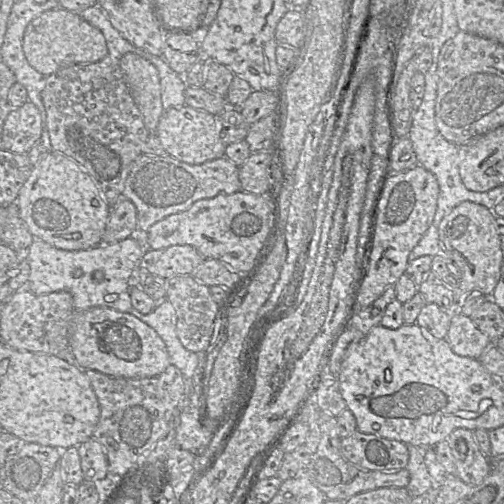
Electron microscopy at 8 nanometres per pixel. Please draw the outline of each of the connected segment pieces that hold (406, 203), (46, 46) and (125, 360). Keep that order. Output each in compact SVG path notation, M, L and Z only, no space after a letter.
M419 164L405 172L395 172L384 183L377 200L375 227L371 229L371 243L363 267L353 317L371 305L405 274L411 251L433 222L439 192L435 175Z
M62 7L45 11L28 24L22 48L28 63L44 76L65 66L95 63L108 55L103 34L77 13Z
M106 307L76 312L70 326L70 350L82 368L114 378L153 377L171 365L166 346L154 329L131 314Z

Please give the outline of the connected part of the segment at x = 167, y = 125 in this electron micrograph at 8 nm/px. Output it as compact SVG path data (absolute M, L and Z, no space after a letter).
M188 105L166 109L159 120L155 135L170 156L187 164L203 164L225 157L227 145L221 138L219 116L204 110Z

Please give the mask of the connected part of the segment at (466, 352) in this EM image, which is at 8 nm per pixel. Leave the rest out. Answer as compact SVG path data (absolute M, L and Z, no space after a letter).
M452 312L446 337L452 351L463 357L480 359L493 341L476 327L470 317Z

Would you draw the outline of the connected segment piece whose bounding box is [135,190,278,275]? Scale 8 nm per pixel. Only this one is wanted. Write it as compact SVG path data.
M241 190L198 200L188 209L167 216L152 225L146 233L137 233L135 237L140 238L146 248L153 250L190 245L204 259L220 260L242 275L251 269L274 217L278 219L275 195Z

